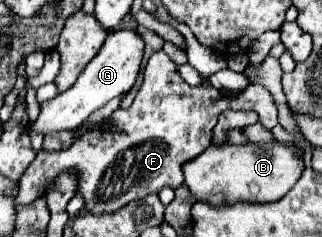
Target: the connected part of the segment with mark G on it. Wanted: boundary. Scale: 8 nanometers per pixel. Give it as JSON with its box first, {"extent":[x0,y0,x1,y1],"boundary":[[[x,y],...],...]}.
{"extent":[34,29,144,133],"boundary":[[[136,29],[110,31],[106,41],[104,41],[104,45],[102,45],[102,49],[86,65],[86,69],[80,73],[80,77],[74,83],[74,87],[70,87],[62,95],[56,95],[54,99],[50,99],[50,101],[40,105],[40,117],[34,123],[34,129],[42,131],[42,133],[76,129],[84,119],[90,117],[90,113],[94,113],[96,109],[104,107],[110,99],[128,93],[134,87],[136,77],[140,73],[142,55],[144,55],[144,41],[136,33]]]}

